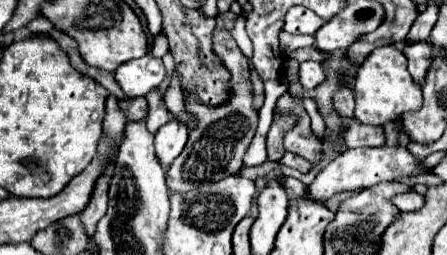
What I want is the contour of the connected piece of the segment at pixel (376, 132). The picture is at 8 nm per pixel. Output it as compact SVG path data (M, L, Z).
M352 121L346 125L342 131L342 139L346 147L356 149L356 147L382 147L384 145L384 131L380 125L366 125L360 121Z

